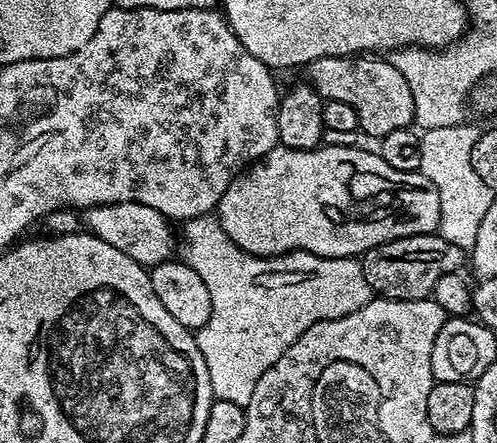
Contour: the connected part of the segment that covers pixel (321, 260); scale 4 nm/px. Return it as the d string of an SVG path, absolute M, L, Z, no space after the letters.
M211 214L186 221L182 228L181 240L187 243L182 259L201 276L212 303L208 321L194 337L201 358L205 358L211 395L216 400L245 406L253 398L261 374L309 326L353 314L373 298L362 263L350 256L325 258L312 252L254 256L239 249Z

